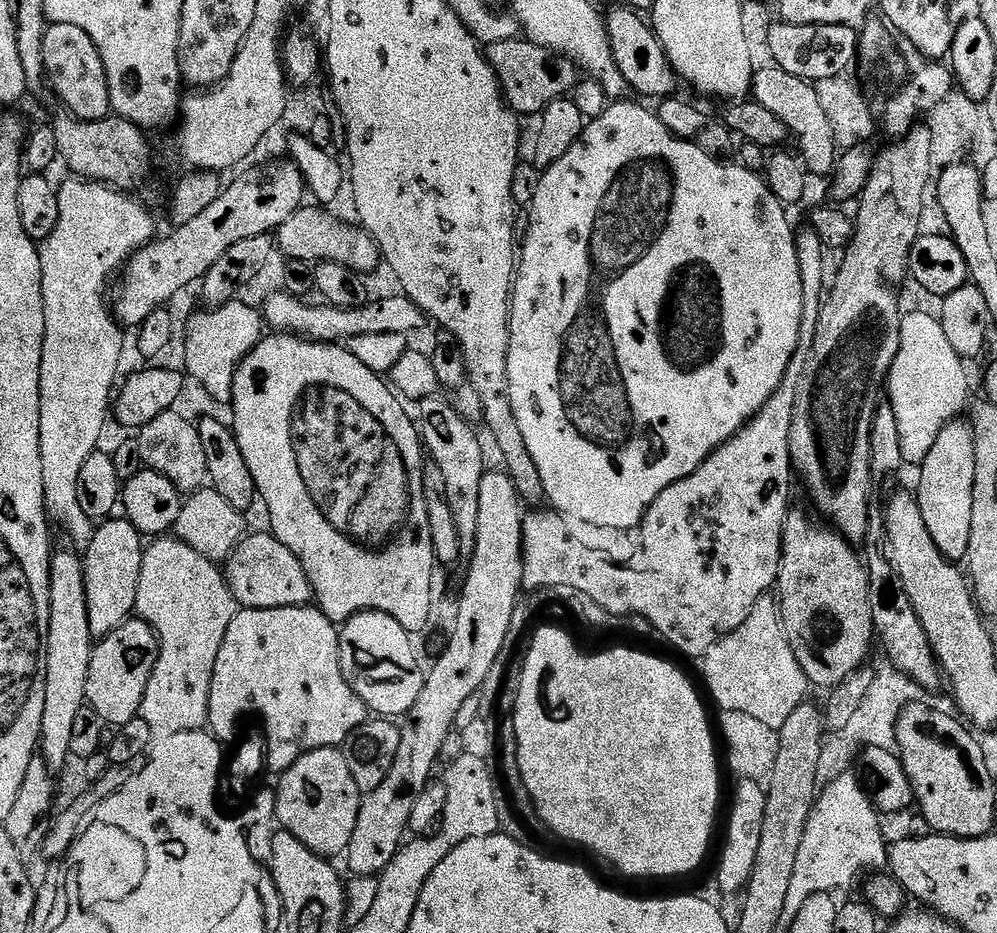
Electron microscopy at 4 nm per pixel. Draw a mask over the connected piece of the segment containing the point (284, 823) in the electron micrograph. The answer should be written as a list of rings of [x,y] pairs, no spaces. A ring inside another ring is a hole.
[[[319,748],[313,752],[306,753],[302,758],[298,758],[298,762],[294,762],[294,766],[290,766],[279,777],[280,785],[274,788],[276,793],[276,824],[281,829],[290,834],[294,834],[294,838],[298,838],[298,842],[302,842],[310,850],[314,850],[314,854],[325,858],[343,857],[350,846],[350,838],[354,838],[354,826],[358,826],[358,810],[360,809],[360,802],[362,793],[358,790],[358,786],[354,782],[354,774],[350,774],[350,766],[346,766],[346,758],[340,748]]]

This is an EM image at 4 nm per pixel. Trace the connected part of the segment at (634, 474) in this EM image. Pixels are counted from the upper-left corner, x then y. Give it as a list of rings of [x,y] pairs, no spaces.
[[[612,102],[606,111],[598,119],[591,121],[584,128],[580,137],[570,146],[570,150],[558,158],[548,168],[543,169],[540,181],[536,184],[536,193],[532,196],[532,214],[528,218],[528,234],[523,235],[522,249],[518,258],[518,269],[515,273],[514,287],[512,290],[512,314],[510,322],[510,346],[508,347],[508,381],[510,382],[510,406],[514,406],[514,418],[518,418],[518,426],[522,430],[522,438],[526,438],[526,446],[530,449],[530,458],[534,458],[534,466],[538,466],[538,474],[542,474],[544,494],[547,503],[555,511],[565,513],[576,512],[576,516],[584,516],[584,520],[596,520],[596,524],[612,524],[612,528],[628,528],[628,524],[636,524],[640,520],[640,512],[644,512],[644,504],[656,496],[656,492],[667,490],[674,486],[682,478],[694,474],[702,462],[714,450],[718,450],[732,436],[738,435],[744,430],[744,425],[753,420],[770,402],[770,398],[778,389],[786,370],[790,366],[790,360],[800,345],[800,331],[802,330],[802,306],[804,295],[802,294],[802,274],[798,266],[798,250],[796,249],[797,233],[792,232],[792,224],[788,221],[785,205],[781,204],[770,189],[767,179],[740,164],[724,164],[723,159],[706,154],[698,150],[685,140],[679,140],[666,126],[662,126],[659,115],[655,111],[647,112],[640,104],[628,104],[629,102]]]

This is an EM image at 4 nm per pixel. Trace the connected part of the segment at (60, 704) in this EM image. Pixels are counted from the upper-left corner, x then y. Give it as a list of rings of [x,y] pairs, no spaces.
[[[53,551],[50,574],[52,593],[50,594],[50,634],[46,666],[46,710],[42,710],[38,748],[43,759],[56,770],[70,760],[70,738],[74,734],[74,718],[78,715],[78,710],[86,707],[86,678],[90,674],[94,647],[86,602],[84,562],[75,551],[72,552]]]

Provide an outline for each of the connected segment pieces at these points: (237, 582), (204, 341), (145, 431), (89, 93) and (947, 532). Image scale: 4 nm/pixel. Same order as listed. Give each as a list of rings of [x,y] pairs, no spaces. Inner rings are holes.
[[[267,531],[245,535],[240,545],[232,551],[226,561],[228,585],[240,608],[302,608],[313,603],[314,597],[310,578],[306,578],[306,570],[302,570],[302,562],[278,538]]]
[[[238,299],[223,304],[221,308],[203,310],[188,320],[188,329],[183,329],[184,364],[187,375],[192,376],[208,391],[212,400],[224,406],[231,405],[236,371],[241,362],[258,346],[266,332],[266,323],[261,309],[244,305]]]
[[[173,410],[158,414],[154,422],[139,429],[138,439],[145,468],[170,478],[170,482],[174,482],[174,486],[182,494],[191,494],[199,492],[209,483],[206,449],[202,446],[199,427],[178,413],[179,411]]]
[[[49,23],[46,30],[46,38],[42,46],[42,56],[44,58],[44,75],[47,83],[56,91],[55,99],[61,104],[65,104],[79,120],[106,120],[112,112],[110,106],[110,86],[106,78],[106,66],[102,66],[102,54],[98,54],[98,46],[82,30],[82,26],[70,26],[69,24]]]
[[[964,422],[947,424],[926,454],[924,463],[919,465],[920,485],[914,488],[916,501],[922,506],[922,518],[930,529],[930,538],[934,538],[934,546],[942,550],[947,560],[960,562],[968,555],[970,546],[970,514],[974,514],[974,482],[976,481],[976,434]]]

